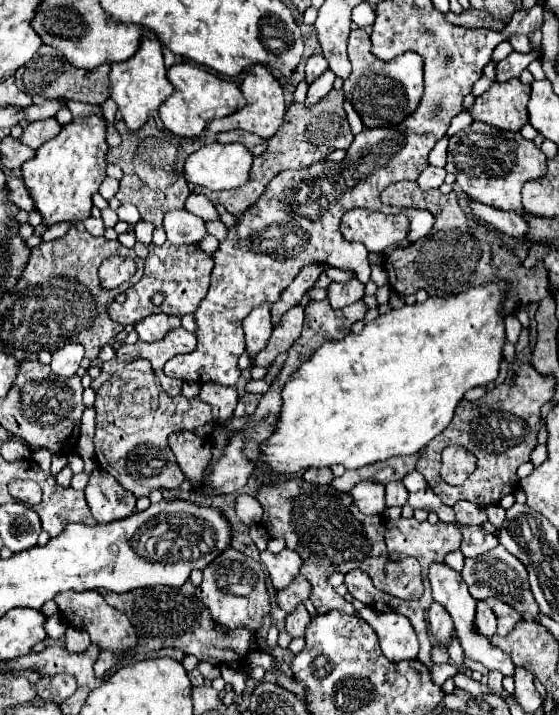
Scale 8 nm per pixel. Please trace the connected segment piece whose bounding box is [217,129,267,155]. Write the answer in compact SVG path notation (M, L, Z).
M225 131L217 135L217 141L221 143L233 143L239 141L243 145L247 145L251 149L253 155L263 155L263 151L267 151L267 139L255 135L255 133L247 133L247 131Z

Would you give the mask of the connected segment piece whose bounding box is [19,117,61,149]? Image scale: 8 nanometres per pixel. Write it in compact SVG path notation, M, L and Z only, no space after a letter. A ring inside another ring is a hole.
M51 117L51 119L45 119L45 121L35 121L35 123L29 123L25 129L23 129L23 135L21 135L21 143L29 145L31 149L37 149L41 147L45 141L49 141L51 137L55 137L57 133L61 131L61 125Z

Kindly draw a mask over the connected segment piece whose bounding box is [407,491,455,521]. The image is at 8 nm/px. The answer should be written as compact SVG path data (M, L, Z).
M418 491L409 493L407 503L413 510L425 509L425 511L435 511L443 521L453 521L453 509L447 507L433 491Z

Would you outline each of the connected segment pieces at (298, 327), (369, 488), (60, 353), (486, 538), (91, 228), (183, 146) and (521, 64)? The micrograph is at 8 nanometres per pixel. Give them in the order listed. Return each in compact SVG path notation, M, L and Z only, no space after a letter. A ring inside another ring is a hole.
M295 305L283 315L283 321L273 327L271 341L267 343L267 349L263 349L255 357L255 365L269 367L279 353L287 353L289 347L301 337L303 331L303 305Z
M363 481L349 493L363 515L381 515L385 511L385 485Z
M67 343L65 347L61 347L61 349L57 349L55 353L53 353L53 359L51 359L51 371L55 373L55 375L59 375L59 377L71 377L71 375L75 375L77 373L77 369L79 369L79 365L81 365L81 361L83 361L83 345L71 345L71 343Z
M459 525L459 529L463 529L461 553L465 557L479 557L479 555L487 553L489 547L497 545L497 537L489 535L483 527L463 527L463 525Z
M89 217L87 221L83 221L83 225L85 225L85 229L87 229L93 237L99 237L99 235L105 233L105 223L103 223L101 219L93 219L93 217Z
M151 117L139 131L125 133L123 143L115 149L109 149L107 153L107 161L117 163L123 169L121 187L115 197L121 203L133 203L139 209L143 221L161 227L165 213L173 209L185 209L185 201L191 191L183 177L183 163L201 145L203 143L199 139L183 139L175 137L167 129L159 129Z
M535 49L531 51L531 53L527 53L527 55L513 51L509 57L505 57L505 59L497 65L497 81L509 81L509 79L513 79L513 77L519 77L521 71L527 69L527 65L529 65L533 59L539 57L541 57L541 49Z

